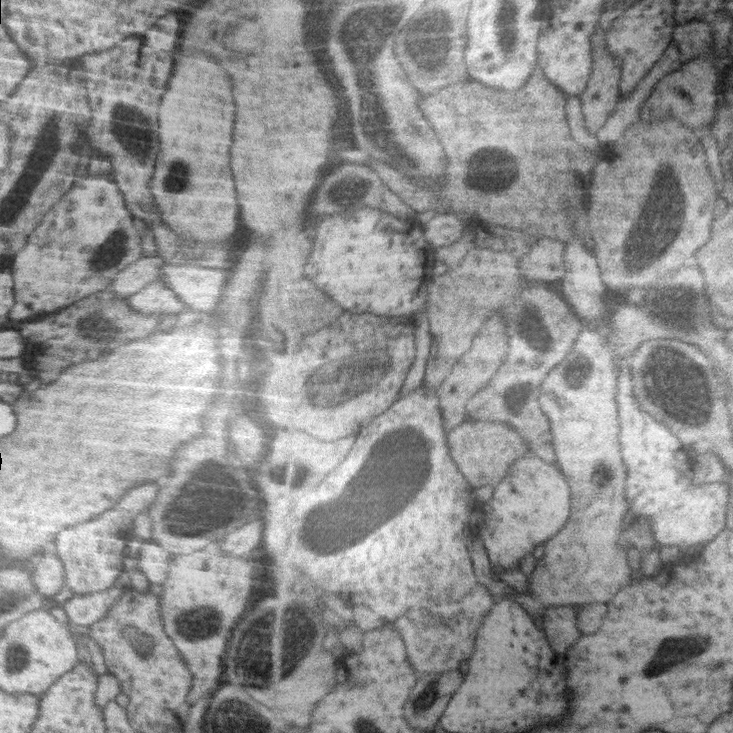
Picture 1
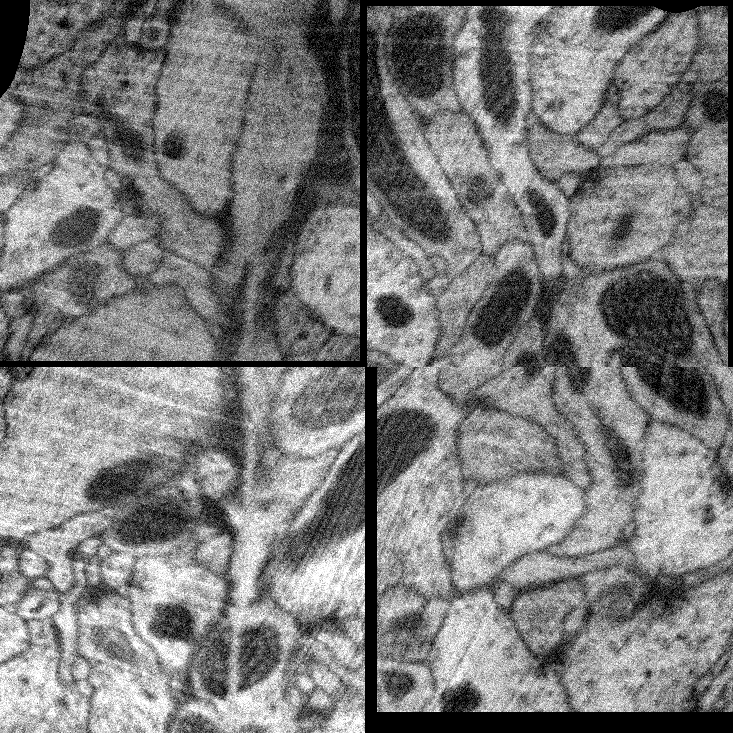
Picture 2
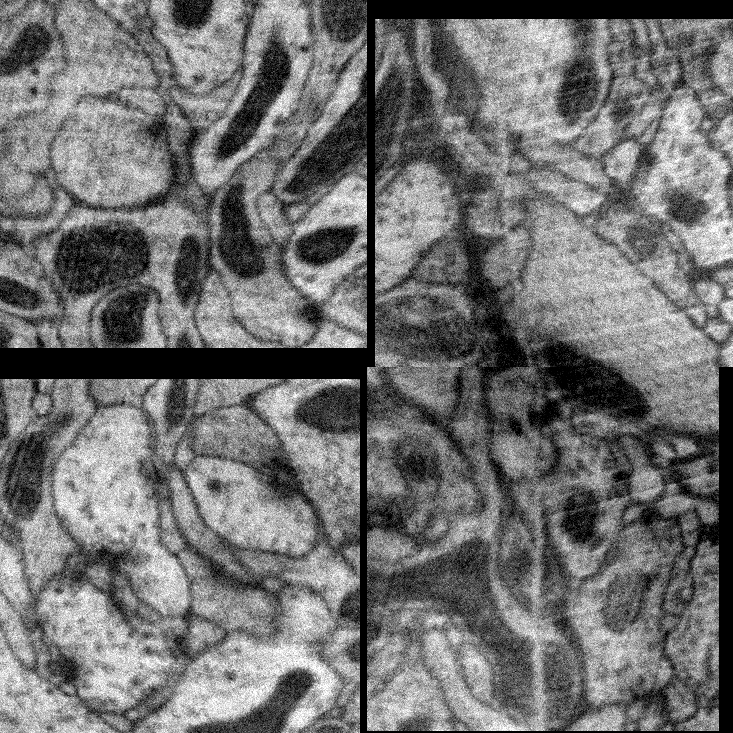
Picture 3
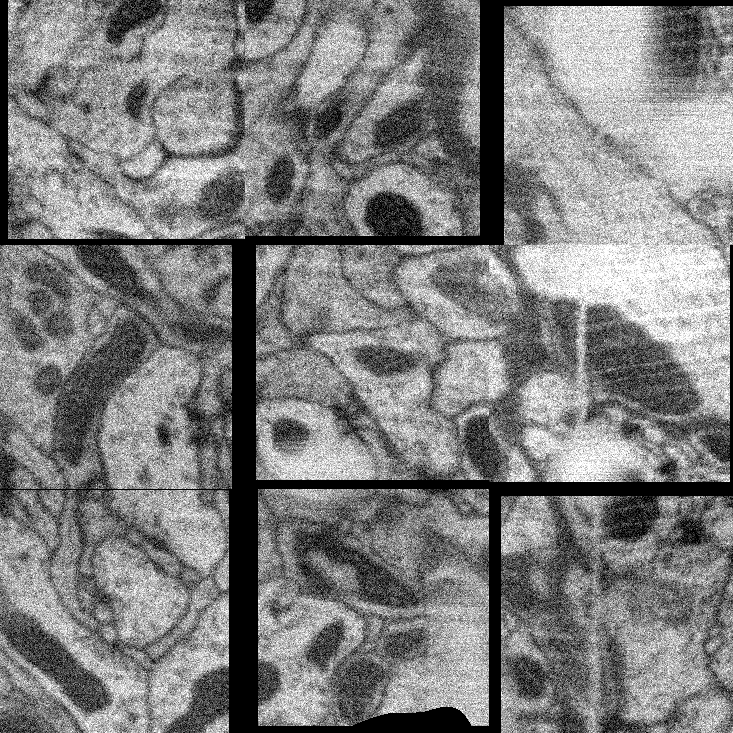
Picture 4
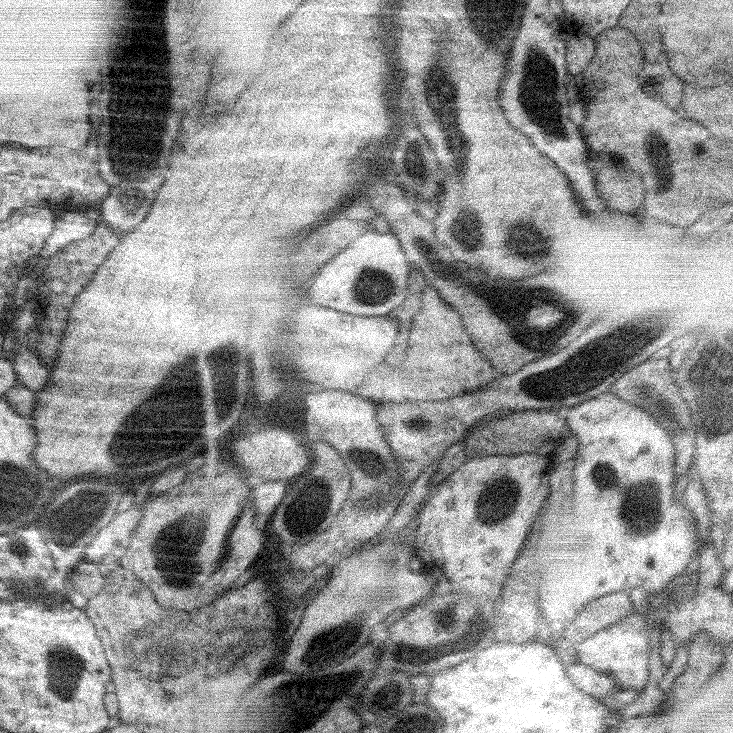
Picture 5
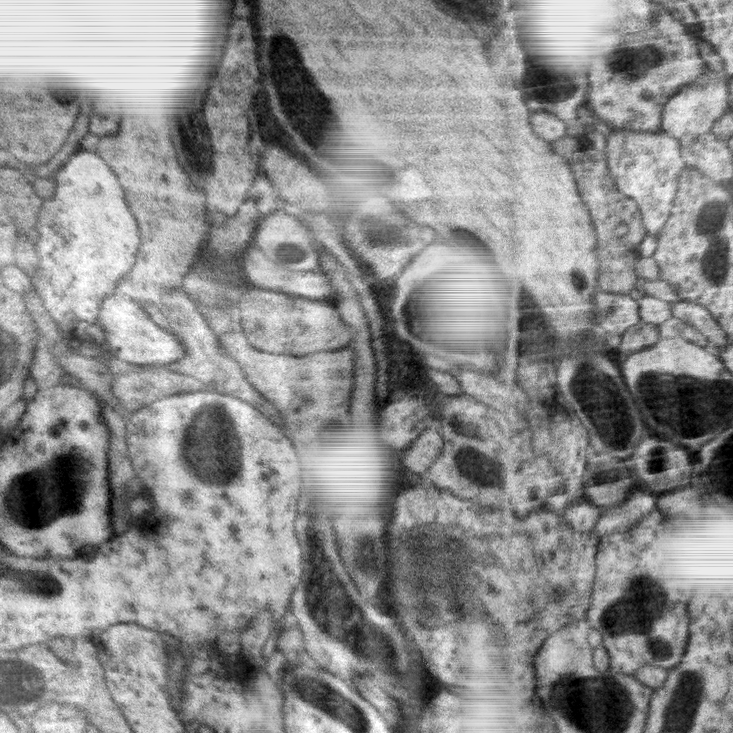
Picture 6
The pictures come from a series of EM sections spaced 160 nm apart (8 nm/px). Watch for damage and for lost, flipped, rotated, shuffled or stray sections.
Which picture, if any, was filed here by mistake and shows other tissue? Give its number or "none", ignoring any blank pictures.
none

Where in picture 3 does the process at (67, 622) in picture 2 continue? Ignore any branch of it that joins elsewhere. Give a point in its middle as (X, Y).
(680, 593)

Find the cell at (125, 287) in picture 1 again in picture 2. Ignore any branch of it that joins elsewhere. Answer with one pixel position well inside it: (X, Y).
(131, 227)

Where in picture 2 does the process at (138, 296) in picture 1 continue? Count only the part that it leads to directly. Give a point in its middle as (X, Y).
(136, 260)

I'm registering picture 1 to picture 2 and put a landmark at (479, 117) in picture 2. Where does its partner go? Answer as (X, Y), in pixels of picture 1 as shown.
(485, 101)

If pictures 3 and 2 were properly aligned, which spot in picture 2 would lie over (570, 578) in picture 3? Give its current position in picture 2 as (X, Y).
(201, 659)

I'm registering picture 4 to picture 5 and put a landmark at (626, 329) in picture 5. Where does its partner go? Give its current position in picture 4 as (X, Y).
(152, 286)

